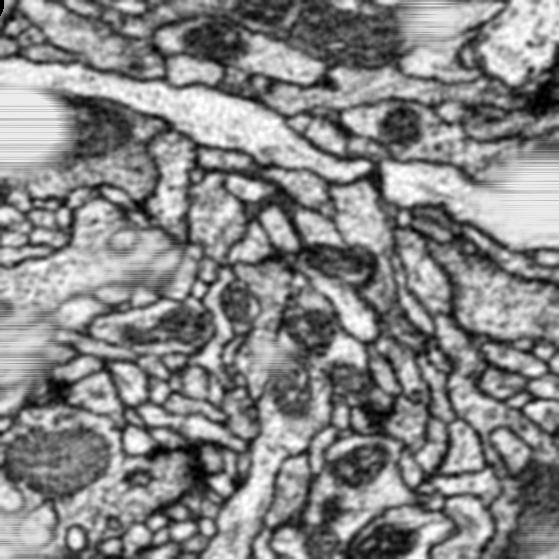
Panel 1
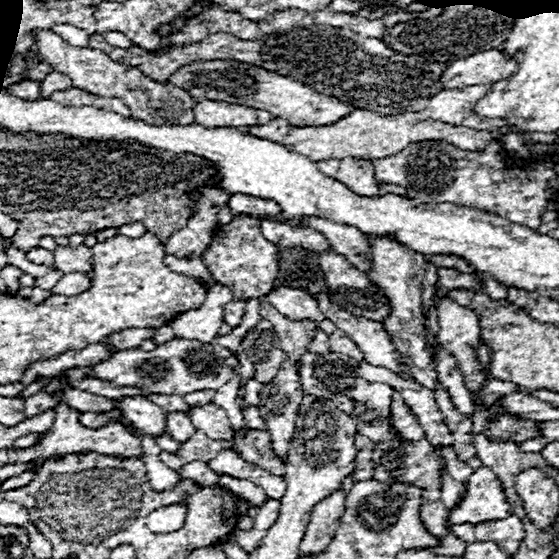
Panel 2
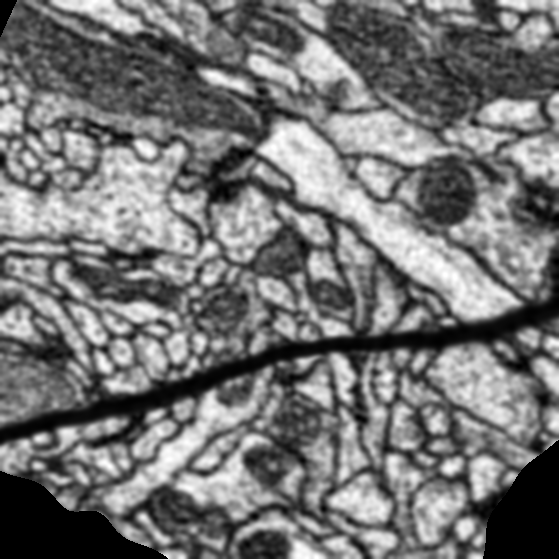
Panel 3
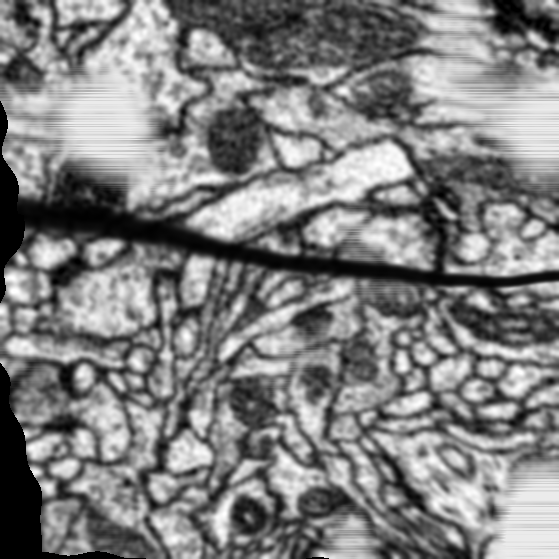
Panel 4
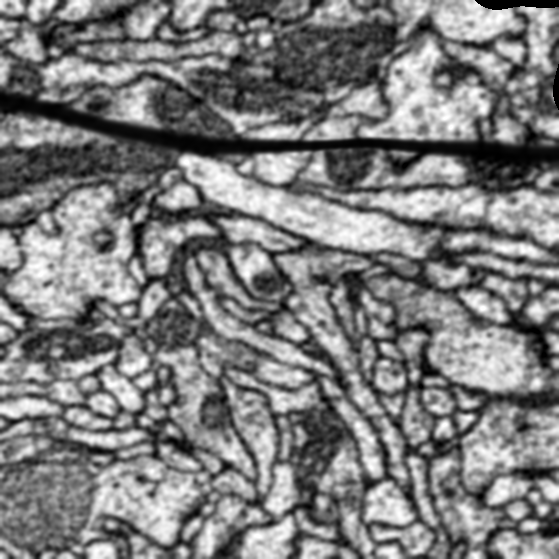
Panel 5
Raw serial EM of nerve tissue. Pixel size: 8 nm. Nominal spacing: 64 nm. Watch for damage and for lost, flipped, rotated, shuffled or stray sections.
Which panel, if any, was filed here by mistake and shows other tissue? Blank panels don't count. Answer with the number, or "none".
none

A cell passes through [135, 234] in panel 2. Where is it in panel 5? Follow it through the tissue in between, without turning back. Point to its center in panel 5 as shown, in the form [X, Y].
[44, 220]

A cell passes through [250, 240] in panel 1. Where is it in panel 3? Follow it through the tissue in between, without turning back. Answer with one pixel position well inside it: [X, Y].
[273, 289]

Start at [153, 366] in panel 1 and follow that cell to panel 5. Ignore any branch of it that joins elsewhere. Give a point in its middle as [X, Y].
[88, 384]

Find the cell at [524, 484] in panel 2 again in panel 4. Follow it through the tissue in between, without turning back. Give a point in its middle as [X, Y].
[40, 396]

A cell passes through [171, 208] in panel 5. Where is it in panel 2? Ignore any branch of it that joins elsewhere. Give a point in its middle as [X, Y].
[244, 205]

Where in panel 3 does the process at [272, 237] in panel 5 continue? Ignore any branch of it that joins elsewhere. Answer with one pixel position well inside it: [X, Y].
[313, 228]

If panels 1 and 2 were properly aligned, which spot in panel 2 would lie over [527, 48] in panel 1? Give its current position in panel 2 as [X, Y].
[556, 93]

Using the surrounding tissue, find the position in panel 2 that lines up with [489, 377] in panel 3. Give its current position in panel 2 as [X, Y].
[558, 360]

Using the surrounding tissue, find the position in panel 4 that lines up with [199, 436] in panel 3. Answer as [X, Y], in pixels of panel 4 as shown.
[323, 441]

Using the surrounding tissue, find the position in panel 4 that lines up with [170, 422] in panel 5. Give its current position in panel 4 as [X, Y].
[408, 388]

